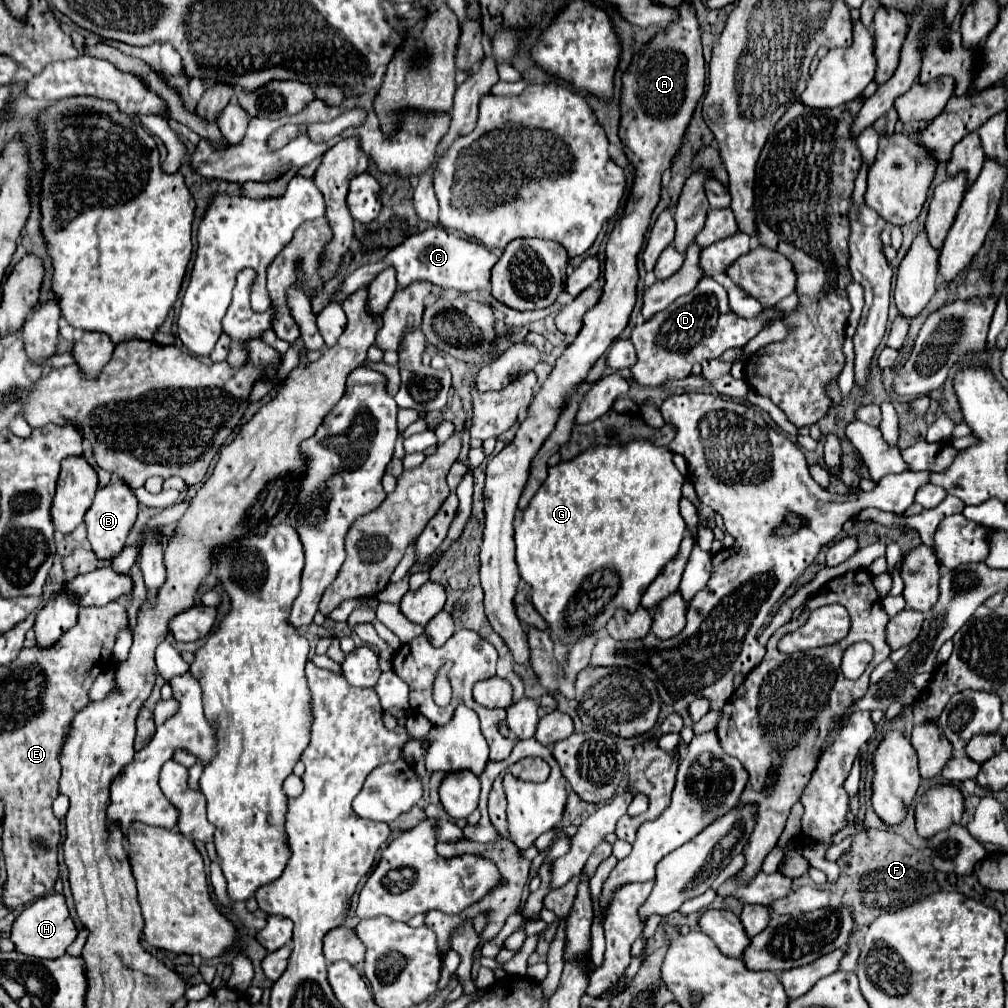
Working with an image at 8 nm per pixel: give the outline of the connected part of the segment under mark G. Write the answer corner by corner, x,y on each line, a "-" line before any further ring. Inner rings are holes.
634,440
630,444
610,444
610,446
592,446
586,452
578,454
574,460
560,462
552,468
548,468
548,478
538,488
534,498
528,502
528,506
520,512
520,518
514,524
514,540
516,540
516,562
520,570
520,578
532,586
532,604
538,610
538,614
546,620
554,642
560,642
564,646
572,646
582,636
598,634
606,628
606,622
614,616
616,608
624,608
626,612
634,612
634,608
640,606
640,598
650,586
650,582
660,574
660,570
674,560
678,554
678,546
686,534
686,522
680,516
678,500
682,496
682,486
688,480
686,474
682,474
674,462
674,452
664,446
654,446
648,440

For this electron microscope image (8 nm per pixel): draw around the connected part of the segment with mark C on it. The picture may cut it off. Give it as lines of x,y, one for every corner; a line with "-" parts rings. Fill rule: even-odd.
432,226
420,234
406,238
400,246
396,246
392,252
388,252
388,256
384,260
360,266
352,274
346,274
346,278
342,280
342,284
338,286
338,290
334,294
334,300
336,302
346,300
358,288
368,286
372,282
372,278
388,266
396,268
400,288
408,286
414,280
430,280
434,286
454,288
458,292
476,292
490,284
490,270
496,264
496,260
498,260
496,254
486,250
482,244
458,238
454,234
448,234
444,228

